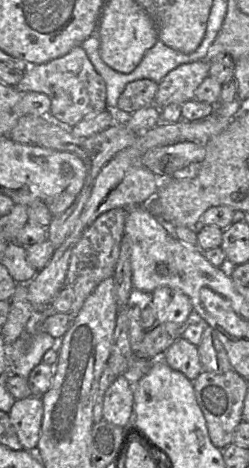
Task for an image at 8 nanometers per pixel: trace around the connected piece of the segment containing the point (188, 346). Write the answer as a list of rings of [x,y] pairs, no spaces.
[[[179,337],[168,347],[161,359],[167,365],[184,374],[190,381],[194,381],[203,370],[197,346]]]

